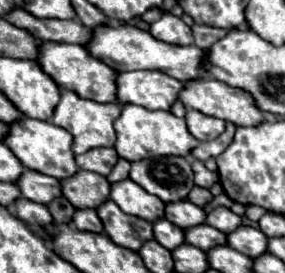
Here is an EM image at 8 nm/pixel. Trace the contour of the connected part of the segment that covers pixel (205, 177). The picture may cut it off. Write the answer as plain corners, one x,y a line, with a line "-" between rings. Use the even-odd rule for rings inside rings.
195,160
191,166
193,166
193,172
195,172
195,184
197,184
197,186
201,186
201,188
211,188
211,184
217,182
217,174
209,172
203,162

